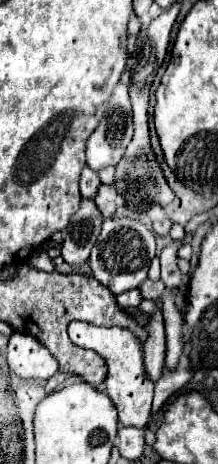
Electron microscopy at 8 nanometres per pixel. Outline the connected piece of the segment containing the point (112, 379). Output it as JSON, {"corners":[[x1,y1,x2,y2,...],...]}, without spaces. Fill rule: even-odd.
{"corners":[[70,322,68,334,76,346,90,348,90,350,98,352,100,356,104,356,104,360,108,364,108,376,104,382,104,390,118,408,120,424,144,428,148,424,148,418,152,412,154,384,152,384,152,380,148,380,148,374,144,372,144,358,140,356,140,346,138,346,136,336,124,328,116,328,116,326,106,328,106,326,96,326,90,322]]}

